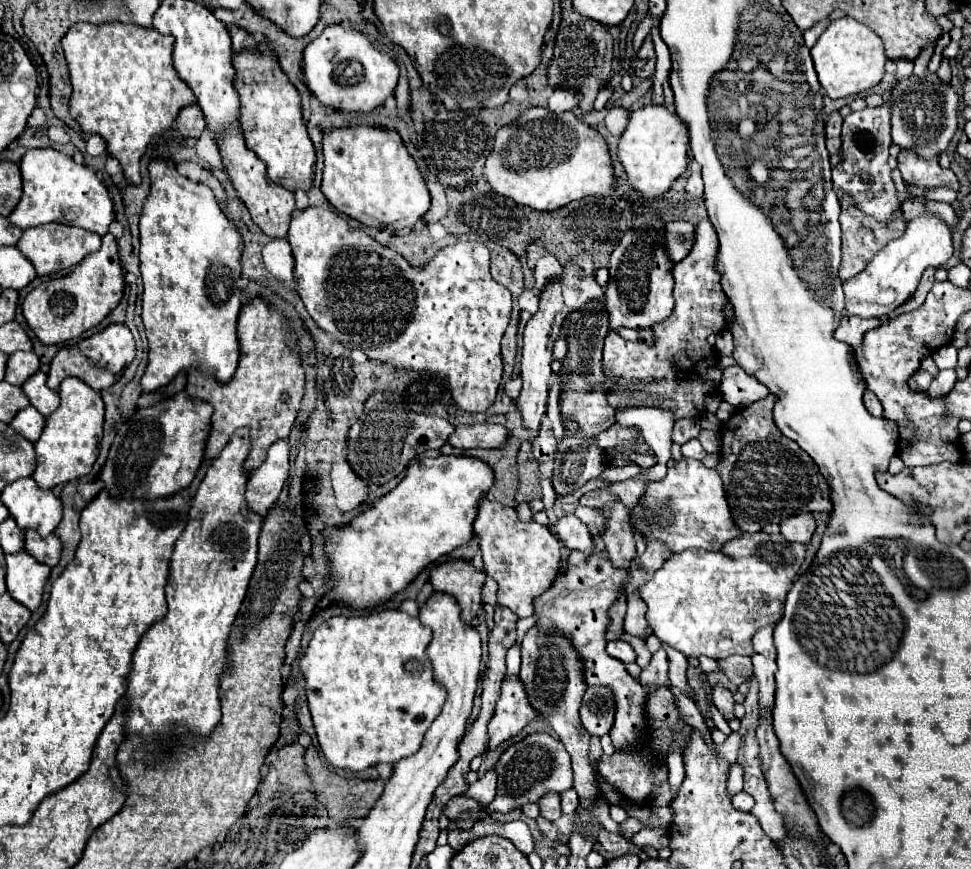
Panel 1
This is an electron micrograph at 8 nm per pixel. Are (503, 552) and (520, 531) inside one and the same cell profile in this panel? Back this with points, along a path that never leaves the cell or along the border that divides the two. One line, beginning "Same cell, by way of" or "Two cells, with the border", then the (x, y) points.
Same cell, by way of (515, 543)

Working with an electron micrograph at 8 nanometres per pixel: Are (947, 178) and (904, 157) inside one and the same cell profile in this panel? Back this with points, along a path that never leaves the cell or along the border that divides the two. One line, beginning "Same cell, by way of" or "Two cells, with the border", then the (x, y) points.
Same cell, by way of (925, 173)

